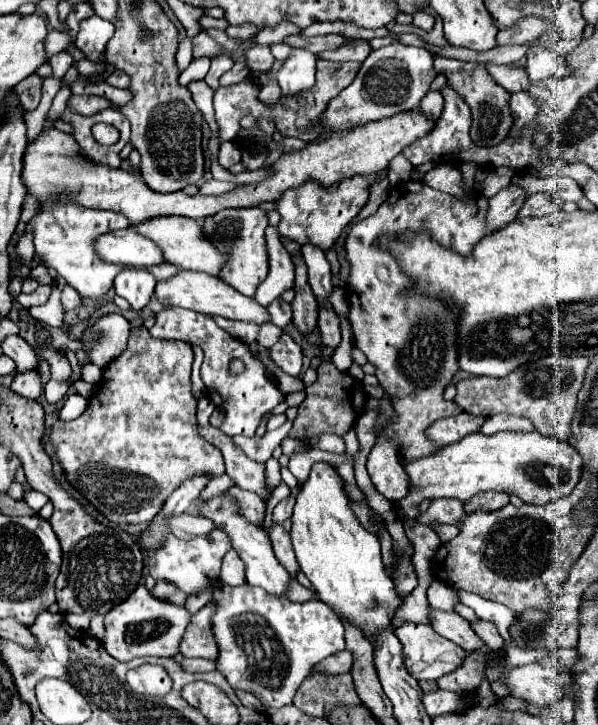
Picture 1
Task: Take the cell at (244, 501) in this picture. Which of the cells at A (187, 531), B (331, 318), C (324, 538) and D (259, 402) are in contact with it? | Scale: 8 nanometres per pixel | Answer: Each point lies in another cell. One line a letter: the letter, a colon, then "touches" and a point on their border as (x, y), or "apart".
A: apart
B: apart
C: apart
D: apart

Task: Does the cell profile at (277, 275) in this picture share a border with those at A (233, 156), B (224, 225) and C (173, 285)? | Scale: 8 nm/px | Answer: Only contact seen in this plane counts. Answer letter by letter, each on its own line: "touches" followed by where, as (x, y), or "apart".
A: apart
B: touches (267, 260)
C: touches (258, 302)

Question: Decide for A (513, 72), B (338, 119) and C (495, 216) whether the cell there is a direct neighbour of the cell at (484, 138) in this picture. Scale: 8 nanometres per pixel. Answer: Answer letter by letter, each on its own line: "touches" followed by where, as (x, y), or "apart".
A: touches (495, 81)
B: touches (433, 65)
C: apart

